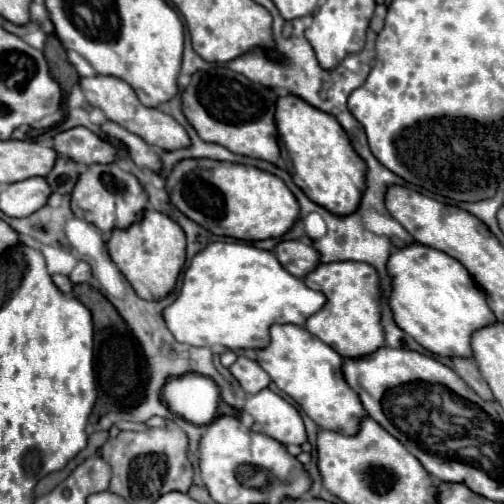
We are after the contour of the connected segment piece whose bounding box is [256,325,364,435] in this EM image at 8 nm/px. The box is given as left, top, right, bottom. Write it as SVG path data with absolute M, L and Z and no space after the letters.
M272 325L270 343L262 349L256 349L256 361L270 375L276 387L290 395L318 427L342 435L354 435L358 431L364 409L358 395L348 387L348 383L344 383L340 371L342 357L332 347L310 335L304 327Z

